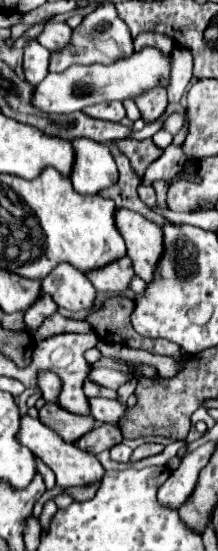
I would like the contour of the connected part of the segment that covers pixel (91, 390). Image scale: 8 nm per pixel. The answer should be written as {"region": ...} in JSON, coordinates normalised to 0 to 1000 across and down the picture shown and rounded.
{"region":[[[394,686],[394,693],[385,693],[385,715],[413,722],[440,722],[440,719],[514,722],[514,726],[532,726],[532,722],[541,722],[541,711],[523,711],[523,708],[486,708],[486,704],[459,704],[459,701],[422,697],[404,686]]]}

